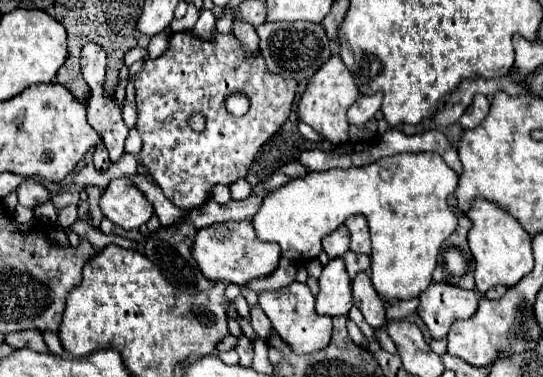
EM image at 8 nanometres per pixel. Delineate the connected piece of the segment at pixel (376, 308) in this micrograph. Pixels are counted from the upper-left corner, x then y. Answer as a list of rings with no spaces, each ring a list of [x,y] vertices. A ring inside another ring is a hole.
[[[360,271],[356,275],[356,279],[352,281],[352,293],[354,293],[354,305],[362,311],[368,325],[374,329],[382,327],[386,321],[386,315],[384,315],[386,307],[384,307],[384,301],[374,291],[368,271]]]

